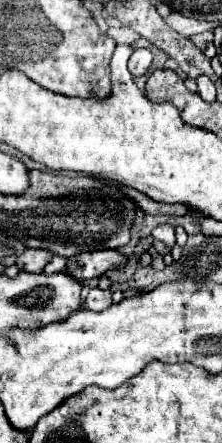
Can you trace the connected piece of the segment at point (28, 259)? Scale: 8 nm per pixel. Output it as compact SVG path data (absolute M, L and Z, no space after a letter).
M26 248L24 254L16 260L16 266L18 266L18 270L38 274L52 260L52 256L54 254L48 254L48 250L32 250L32 248Z

